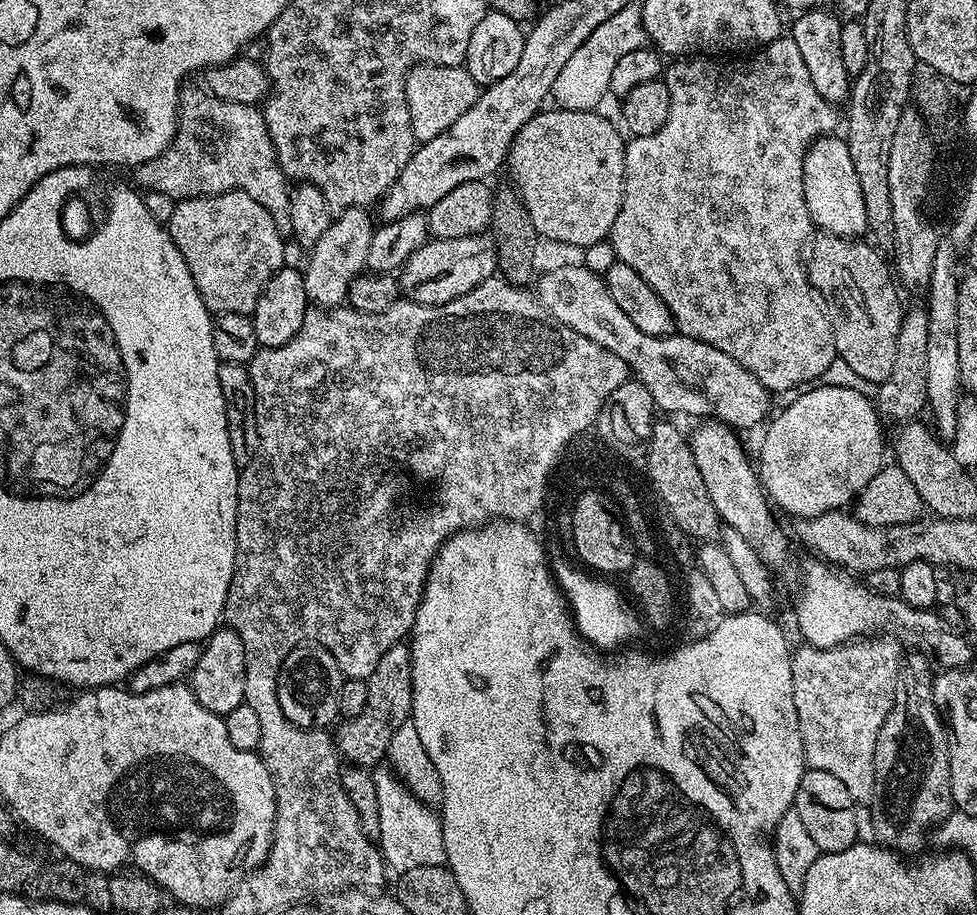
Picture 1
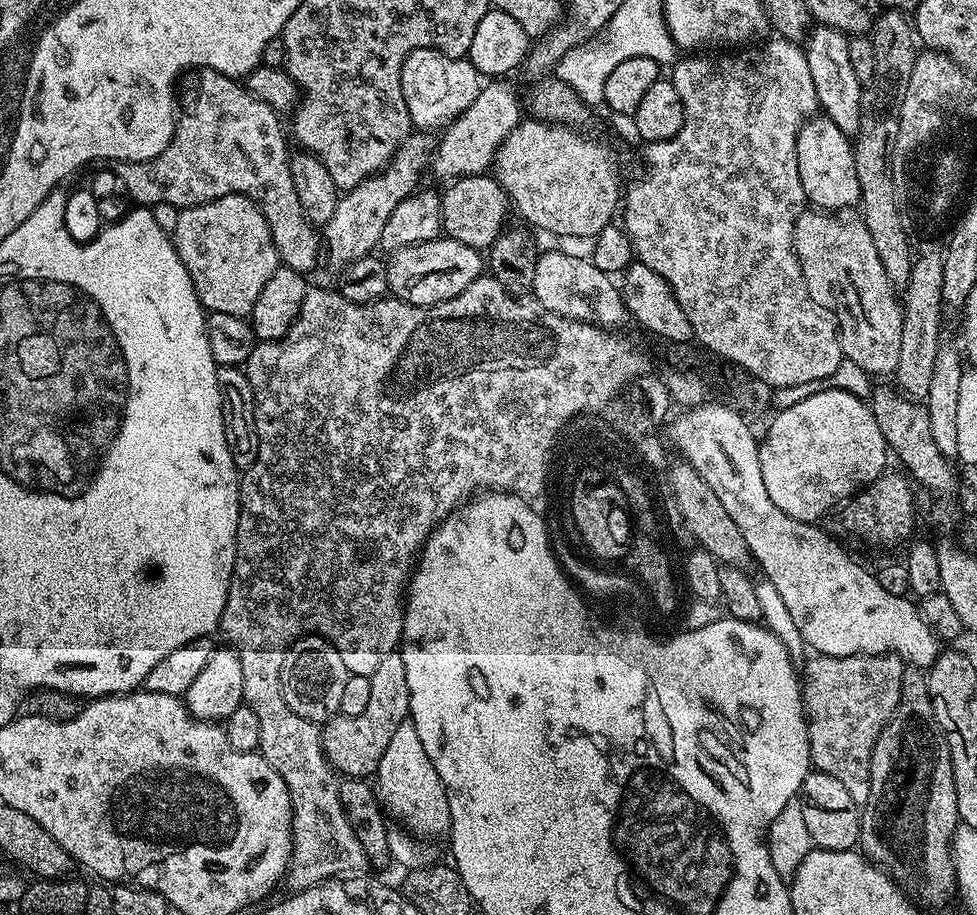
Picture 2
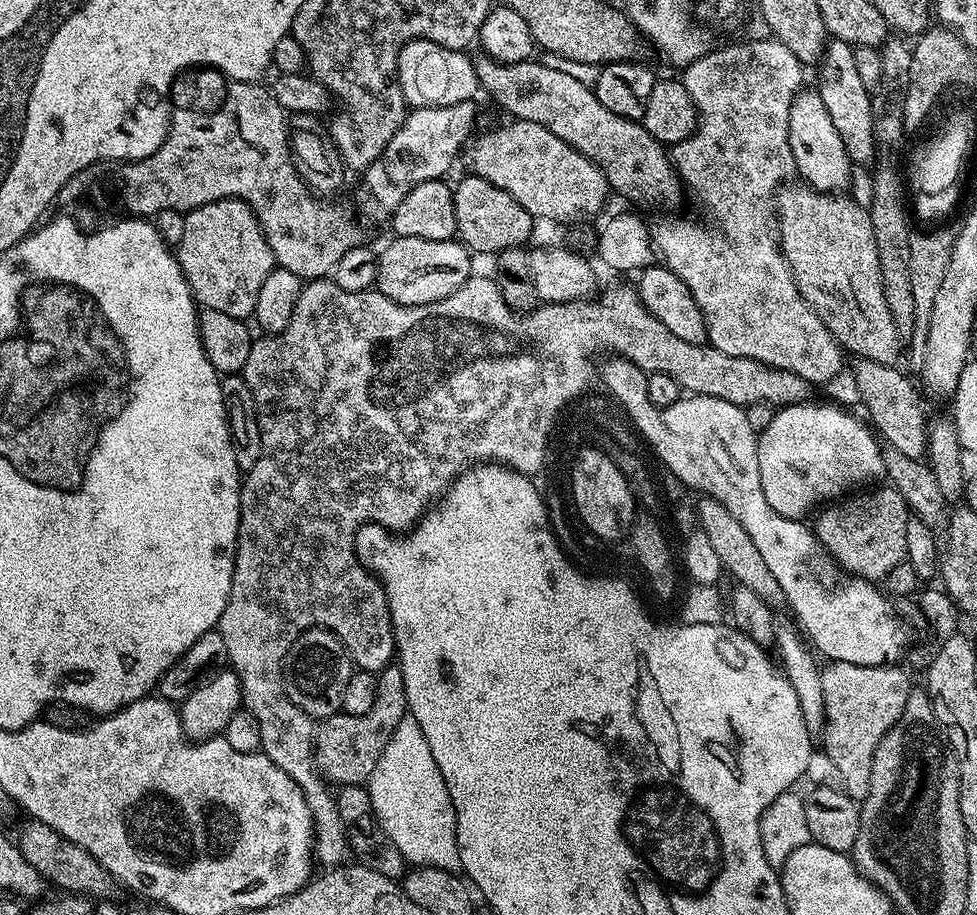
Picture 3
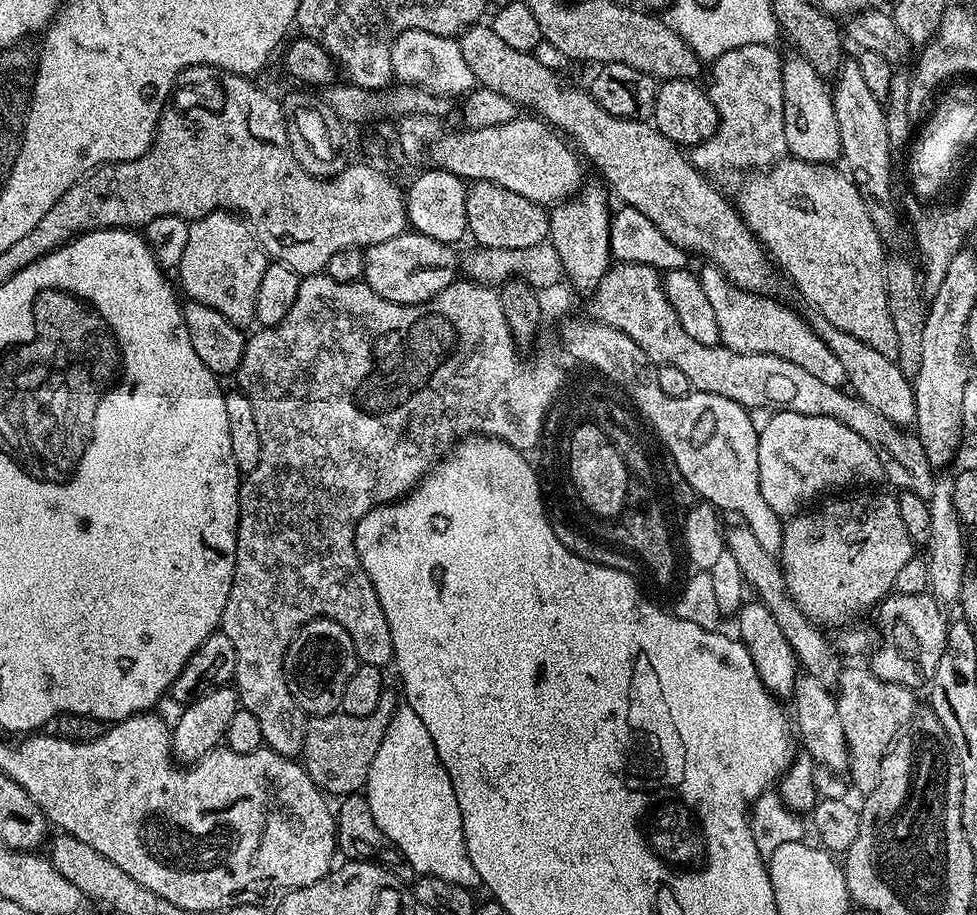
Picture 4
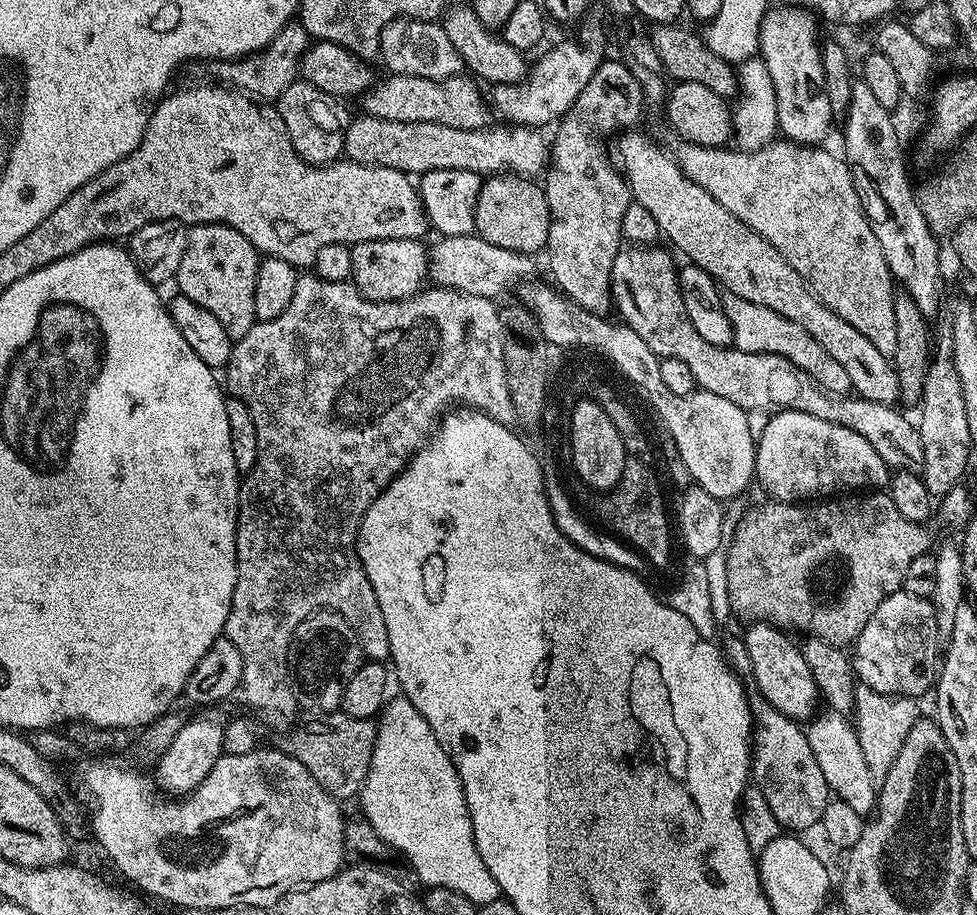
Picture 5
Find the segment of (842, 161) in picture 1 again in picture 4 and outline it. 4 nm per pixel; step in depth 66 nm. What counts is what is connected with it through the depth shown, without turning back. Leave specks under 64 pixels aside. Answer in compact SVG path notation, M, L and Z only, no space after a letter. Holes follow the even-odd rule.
M799 58L785 59L782 70L782 90L784 91L784 125L786 126L786 146L797 160L811 164L832 164L841 159L838 118L834 114L834 102L830 84L819 76L810 62Z

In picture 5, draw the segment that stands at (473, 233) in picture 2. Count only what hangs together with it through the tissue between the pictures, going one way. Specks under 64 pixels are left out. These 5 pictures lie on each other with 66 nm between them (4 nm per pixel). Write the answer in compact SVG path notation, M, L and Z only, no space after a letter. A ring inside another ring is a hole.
M492 174L481 183L476 203L476 231L486 242L502 246L502 250L540 254L547 249L550 234L550 206L546 202L543 187L535 179L515 174Z

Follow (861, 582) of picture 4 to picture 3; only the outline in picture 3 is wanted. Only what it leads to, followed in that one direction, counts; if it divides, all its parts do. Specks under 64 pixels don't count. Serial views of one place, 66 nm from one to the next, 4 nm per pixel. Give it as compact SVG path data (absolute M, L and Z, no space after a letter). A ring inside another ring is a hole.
M883 487L877 492L864 492L853 500L844 498L825 507L814 523L816 537L835 563L845 573L871 582L883 581L894 566L906 560L906 522L910 518L908 504L896 488Z

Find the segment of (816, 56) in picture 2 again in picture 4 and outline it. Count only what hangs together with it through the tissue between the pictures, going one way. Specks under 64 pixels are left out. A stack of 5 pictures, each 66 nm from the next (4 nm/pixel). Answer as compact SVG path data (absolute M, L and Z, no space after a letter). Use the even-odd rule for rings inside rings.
M848 58L840 66L840 72L834 78L830 88L834 102L834 114L838 118L838 134L840 135L840 155L843 163L848 163L847 171L857 188L864 195L864 204L872 216L877 228L887 230L896 224L896 208L892 205L892 151L894 145L888 133L888 115L884 112L884 104L866 86L862 78L859 59Z

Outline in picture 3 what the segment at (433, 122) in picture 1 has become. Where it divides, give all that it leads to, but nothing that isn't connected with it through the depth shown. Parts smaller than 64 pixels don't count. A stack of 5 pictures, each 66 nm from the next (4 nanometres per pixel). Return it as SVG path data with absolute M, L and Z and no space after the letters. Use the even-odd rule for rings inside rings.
M411 40L398 54L396 81L404 95L405 105L414 108L441 108L454 102L473 99L480 88L473 57L459 48L443 48L438 42Z

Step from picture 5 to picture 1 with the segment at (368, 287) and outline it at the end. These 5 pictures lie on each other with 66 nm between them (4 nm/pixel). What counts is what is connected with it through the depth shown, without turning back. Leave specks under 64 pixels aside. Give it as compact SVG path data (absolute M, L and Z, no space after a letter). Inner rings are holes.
M473 234L462 238L450 238L449 240L429 239L405 262L404 267L399 269L398 279L400 291L407 299L415 304L445 304L454 298L462 298L474 286L486 282L486 278L497 275L496 241L488 234Z

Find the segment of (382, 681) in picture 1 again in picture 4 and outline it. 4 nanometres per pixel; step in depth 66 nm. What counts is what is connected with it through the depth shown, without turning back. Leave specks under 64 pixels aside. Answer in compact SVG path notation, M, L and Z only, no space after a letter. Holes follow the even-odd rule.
M386 690L379 706L365 716L333 714L314 716L307 721L302 763L321 792L332 798L343 798L359 793L367 785L370 762L374 762L378 746L382 746L382 734L386 734L386 726L390 726L390 718L397 707L398 696L396 700L392 690Z

